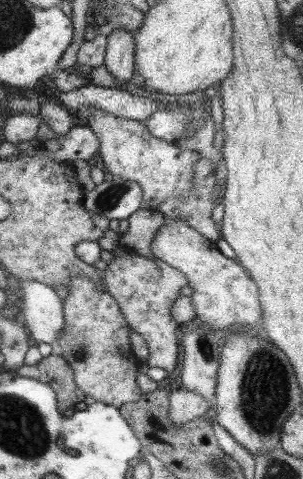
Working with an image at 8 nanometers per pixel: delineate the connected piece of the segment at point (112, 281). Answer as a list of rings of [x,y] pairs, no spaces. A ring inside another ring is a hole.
[[[117,245],[114,256],[107,268],[99,271],[103,286],[109,296],[119,306],[127,326],[133,329],[146,342],[148,357],[146,364],[163,368],[167,374],[175,370],[177,364],[177,326],[172,320],[171,304],[179,298],[179,291],[186,286],[187,279],[172,266],[157,258],[143,258],[132,250]]]

